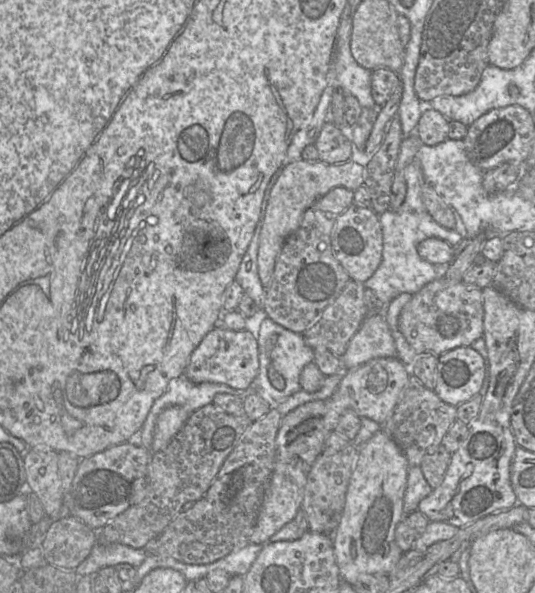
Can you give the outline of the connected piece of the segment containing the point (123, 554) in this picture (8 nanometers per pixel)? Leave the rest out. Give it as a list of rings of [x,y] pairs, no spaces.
[[[96,543],[90,555],[74,571],[81,577],[96,575],[104,567],[115,567],[124,563],[138,568],[147,556],[147,551],[144,548],[135,549],[119,543],[109,545]]]

